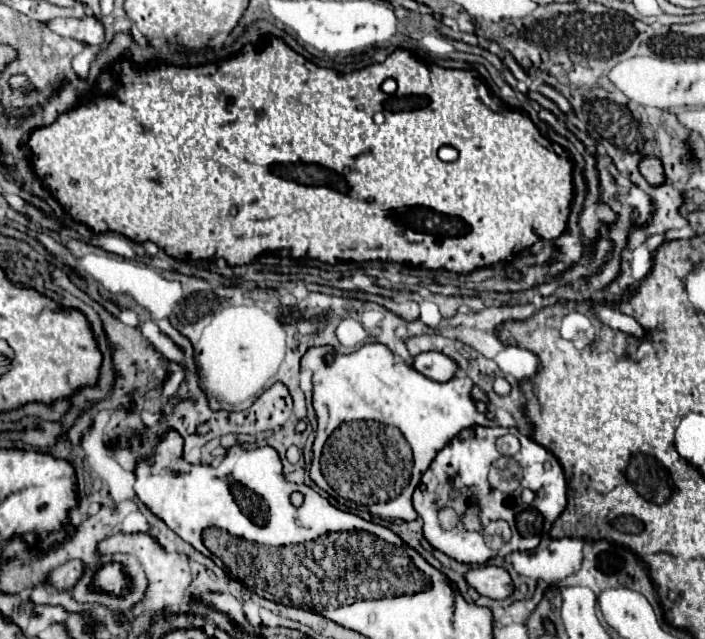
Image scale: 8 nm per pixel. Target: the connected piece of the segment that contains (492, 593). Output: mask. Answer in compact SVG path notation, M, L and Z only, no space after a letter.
M480 565L464 573L464 579L480 595L490 599L504 599L512 593L512 579L506 569L496 565Z

